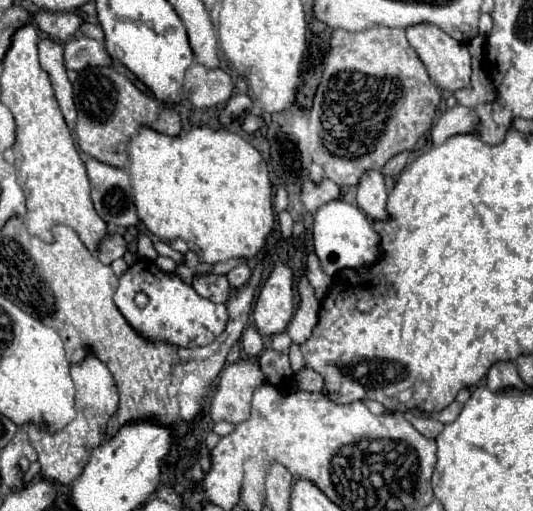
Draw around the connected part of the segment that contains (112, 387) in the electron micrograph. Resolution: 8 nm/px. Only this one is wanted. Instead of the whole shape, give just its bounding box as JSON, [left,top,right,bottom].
[28,351,118,485]

